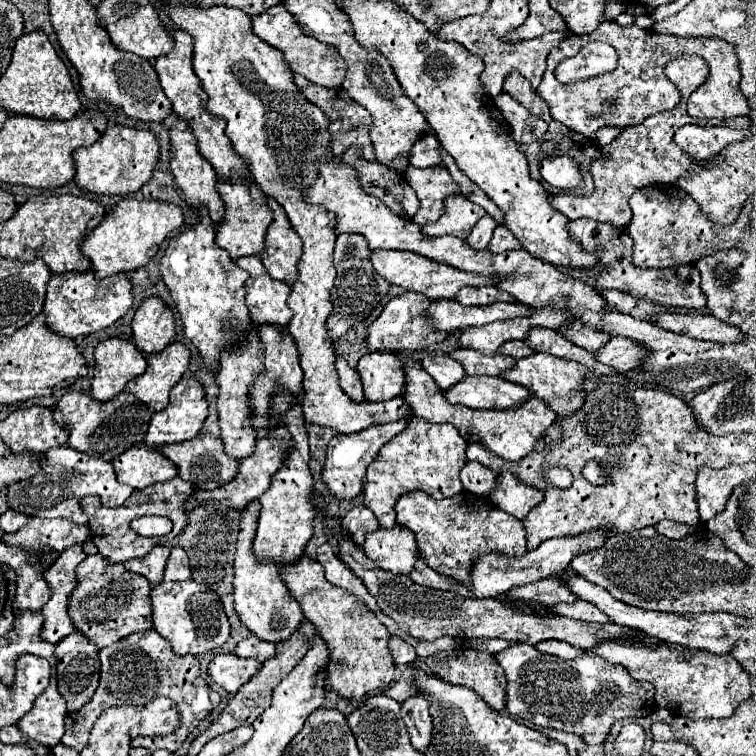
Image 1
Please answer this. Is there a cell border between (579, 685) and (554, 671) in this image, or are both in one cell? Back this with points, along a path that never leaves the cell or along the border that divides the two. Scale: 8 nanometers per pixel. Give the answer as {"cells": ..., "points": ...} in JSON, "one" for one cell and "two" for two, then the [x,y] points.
{"cells":"one","points":[[564,685]]}

